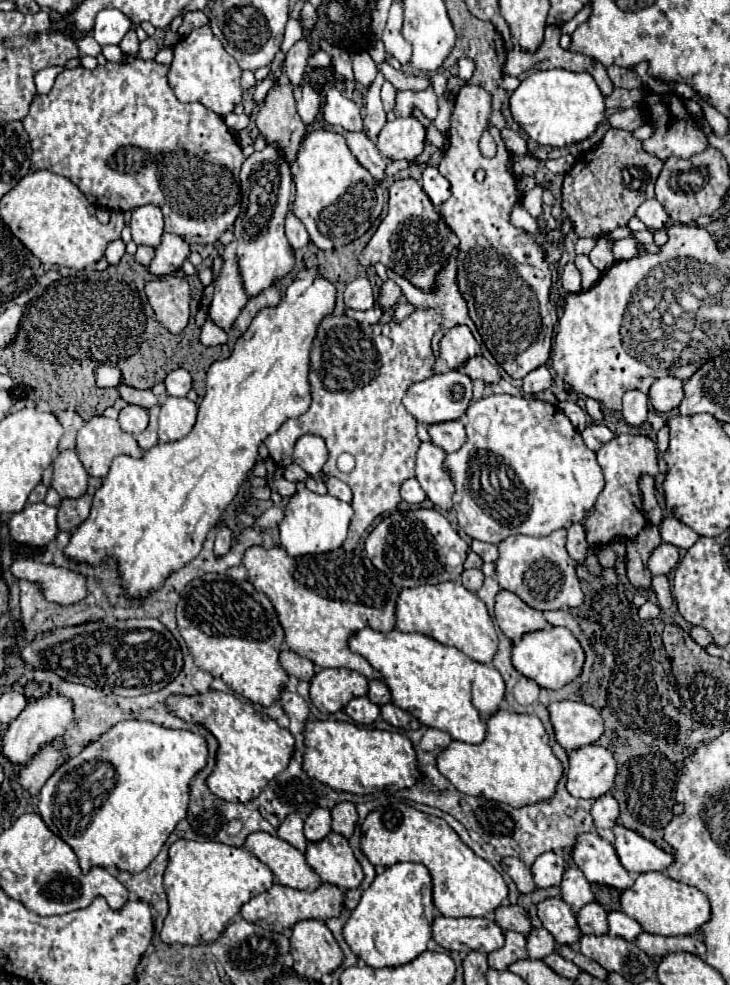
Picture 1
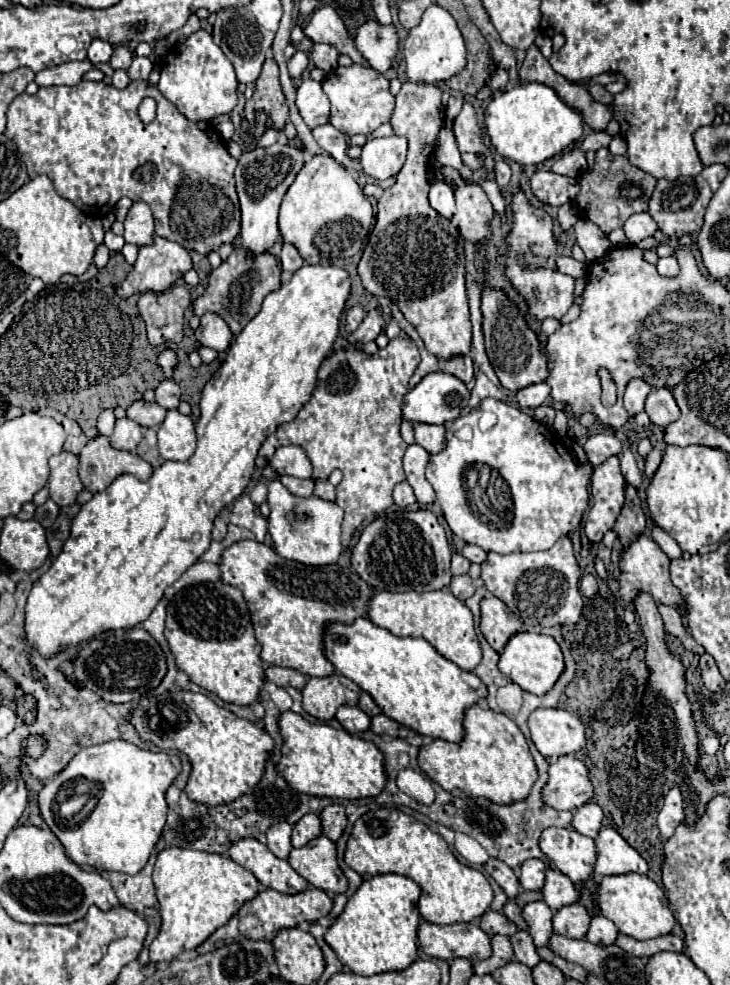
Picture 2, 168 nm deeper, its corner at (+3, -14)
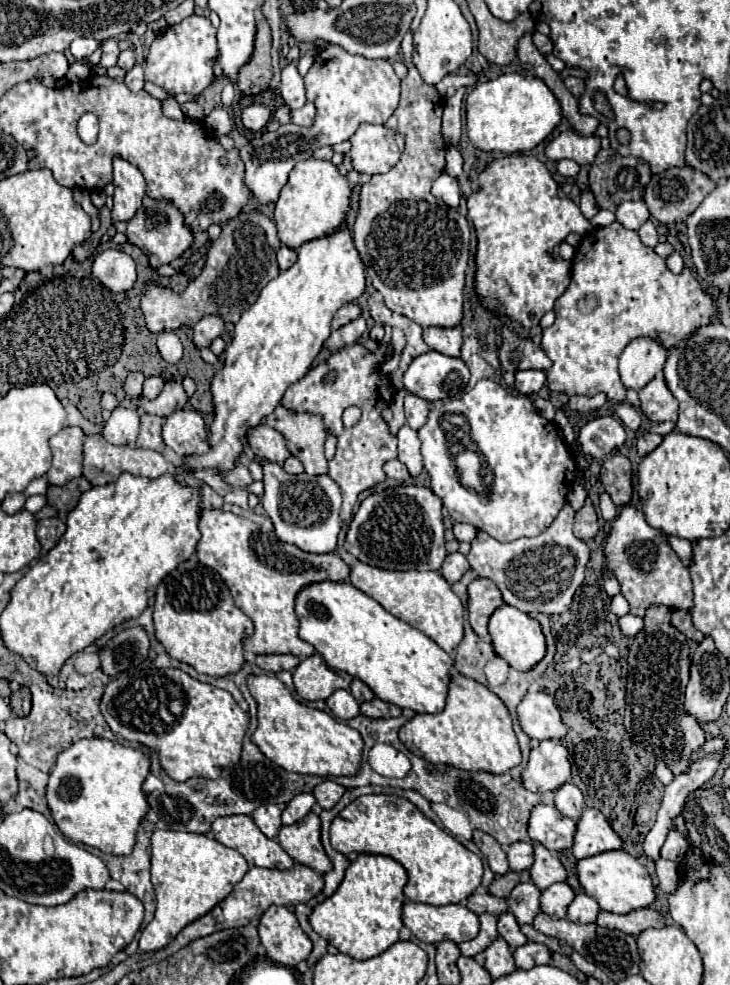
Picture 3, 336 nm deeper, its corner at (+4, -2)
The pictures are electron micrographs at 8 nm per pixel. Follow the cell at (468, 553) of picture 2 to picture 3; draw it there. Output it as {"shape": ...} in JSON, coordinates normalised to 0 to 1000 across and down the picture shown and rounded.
{"shape":[[[623,530],[621,532],[621,542],[629,550],[645,550],[648,544],[653,544],[653,536],[645,534],[645,532],[632,532],[632,530]]]}

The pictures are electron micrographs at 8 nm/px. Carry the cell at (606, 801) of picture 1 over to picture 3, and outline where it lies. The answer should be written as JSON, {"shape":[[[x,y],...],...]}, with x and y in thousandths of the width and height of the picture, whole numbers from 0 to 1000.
{"shape":[[[774,794],[758,806],[760,806],[760,820],[771,828],[785,830],[785,832],[790,832],[790,828],[796,828],[796,820],[801,820],[801,810],[788,796]]]}

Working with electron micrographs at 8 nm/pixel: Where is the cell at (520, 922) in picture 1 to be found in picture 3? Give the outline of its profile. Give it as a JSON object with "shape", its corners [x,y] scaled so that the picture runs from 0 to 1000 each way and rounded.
{"shape":[[[645,908],[640,912],[640,922],[645,926],[651,926],[651,928],[670,926],[675,930],[684,930],[686,926],[695,926],[697,924],[692,912],[681,912],[675,908]]]}

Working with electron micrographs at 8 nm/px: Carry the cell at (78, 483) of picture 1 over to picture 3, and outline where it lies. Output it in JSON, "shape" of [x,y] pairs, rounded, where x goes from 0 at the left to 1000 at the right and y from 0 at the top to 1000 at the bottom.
{"shape":[[[105,432],[86,435],[81,441],[75,441],[67,447],[70,459],[73,459],[73,471],[64,479],[67,491],[89,493],[95,487],[111,483],[114,447],[116,447],[116,441]]]}

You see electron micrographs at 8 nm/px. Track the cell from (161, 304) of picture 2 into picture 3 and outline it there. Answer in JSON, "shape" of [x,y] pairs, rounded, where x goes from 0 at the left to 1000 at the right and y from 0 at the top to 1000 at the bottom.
{"shape":[[[352,211],[341,215],[327,215],[327,219],[316,221],[305,229],[303,240],[284,256],[278,276],[259,286],[253,296],[240,298],[218,288],[201,290],[201,296],[193,305],[201,333],[212,339],[241,335],[248,331],[264,333],[275,323],[286,319],[297,319],[308,327],[322,329],[336,317],[336,313],[349,309],[358,292],[363,292],[363,288],[368,288],[368,284],[382,278],[377,250],[385,250],[385,246],[379,242],[379,231],[371,221],[366,221]]]}

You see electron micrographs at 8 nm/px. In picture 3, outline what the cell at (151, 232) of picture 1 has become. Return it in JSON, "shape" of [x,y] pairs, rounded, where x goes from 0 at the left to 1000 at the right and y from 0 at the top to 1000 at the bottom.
{"shape":[[[166,158],[155,160],[155,223],[174,225],[182,221],[182,215],[193,209],[193,203],[199,199],[199,181],[196,177],[168,162]]]}

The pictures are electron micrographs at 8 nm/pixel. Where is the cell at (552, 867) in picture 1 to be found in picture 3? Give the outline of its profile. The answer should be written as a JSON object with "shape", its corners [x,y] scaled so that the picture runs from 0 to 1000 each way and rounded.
{"shape":[[[703,855],[695,863],[695,873],[703,885],[722,883],[725,877],[730,877],[730,859],[722,855]]]}

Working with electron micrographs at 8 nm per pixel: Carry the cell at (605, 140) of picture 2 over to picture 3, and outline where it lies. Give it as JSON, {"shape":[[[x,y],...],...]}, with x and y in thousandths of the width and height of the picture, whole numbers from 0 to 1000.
{"shape":[[[768,134],[747,148],[747,158],[752,162],[771,162],[782,160],[790,166],[810,166],[815,162],[815,156],[821,154],[821,138],[793,138],[790,134]]]}

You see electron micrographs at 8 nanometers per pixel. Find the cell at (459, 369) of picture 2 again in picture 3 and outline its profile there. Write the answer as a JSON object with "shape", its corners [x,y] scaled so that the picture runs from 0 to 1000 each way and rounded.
{"shape":[[[588,331],[579,333],[579,345],[590,355],[599,355],[612,361],[632,361],[632,333],[604,333],[604,331]]]}

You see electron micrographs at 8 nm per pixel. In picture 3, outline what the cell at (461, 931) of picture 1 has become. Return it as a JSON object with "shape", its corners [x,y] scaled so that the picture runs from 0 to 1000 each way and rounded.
{"shape":[[[577,916],[552,918],[552,938],[577,956],[601,958],[604,954],[618,954],[632,958],[653,950],[653,930],[642,926],[634,918],[590,920]]]}

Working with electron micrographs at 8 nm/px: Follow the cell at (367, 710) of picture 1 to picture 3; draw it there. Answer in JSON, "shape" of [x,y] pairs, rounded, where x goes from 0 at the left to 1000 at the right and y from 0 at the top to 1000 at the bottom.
{"shape":[[[459,701],[445,713],[453,723],[467,731],[478,731],[492,725],[492,713],[481,707],[478,701]]]}

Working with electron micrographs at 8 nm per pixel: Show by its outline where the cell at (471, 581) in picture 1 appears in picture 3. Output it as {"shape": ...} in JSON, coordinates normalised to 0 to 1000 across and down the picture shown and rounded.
{"shape":[[[632,560],[612,562],[612,566],[610,566],[607,573],[604,573],[604,583],[607,583],[607,587],[610,587],[615,593],[626,591],[640,579],[642,579],[642,571],[640,571],[640,566],[637,566]]]}

